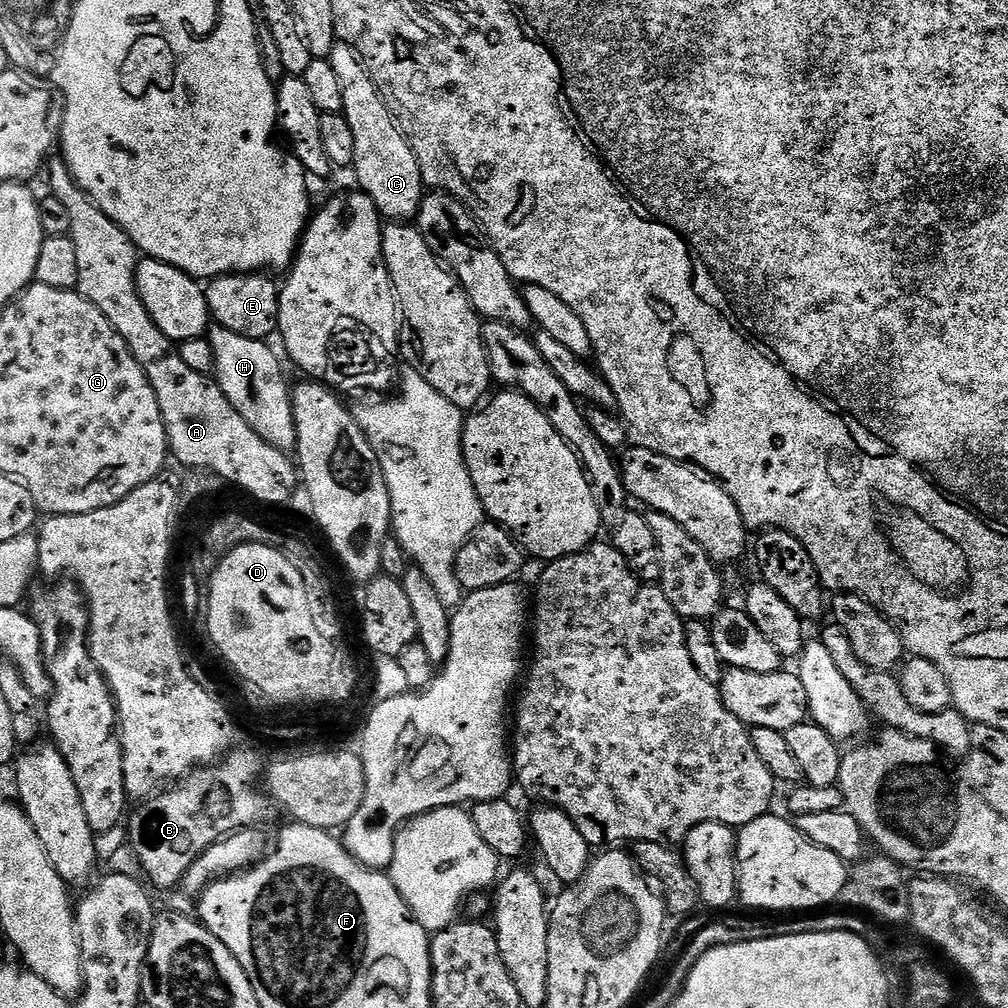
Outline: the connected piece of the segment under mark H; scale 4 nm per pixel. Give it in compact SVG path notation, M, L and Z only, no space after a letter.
M219 326L213 327L206 338L214 350L216 363L215 379L222 394L236 407L238 414L263 440L276 448L292 450L296 447L296 423L292 413L292 393L290 383L284 377L284 368L271 348L271 343L254 338L242 338Z

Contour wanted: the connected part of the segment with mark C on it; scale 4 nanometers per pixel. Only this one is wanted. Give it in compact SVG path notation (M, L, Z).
M337 43L330 57L334 74L342 82L342 102L344 117L354 130L354 162L359 191L366 193L388 222L412 222L420 213L420 204L425 198L426 189L418 158L408 145L408 139L401 132L391 110L384 105L384 97L376 89L363 60L349 44Z

